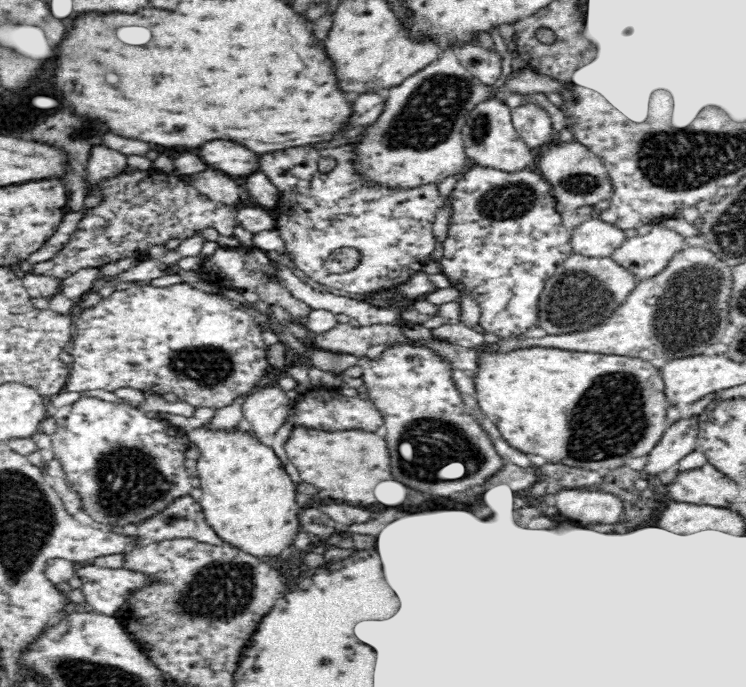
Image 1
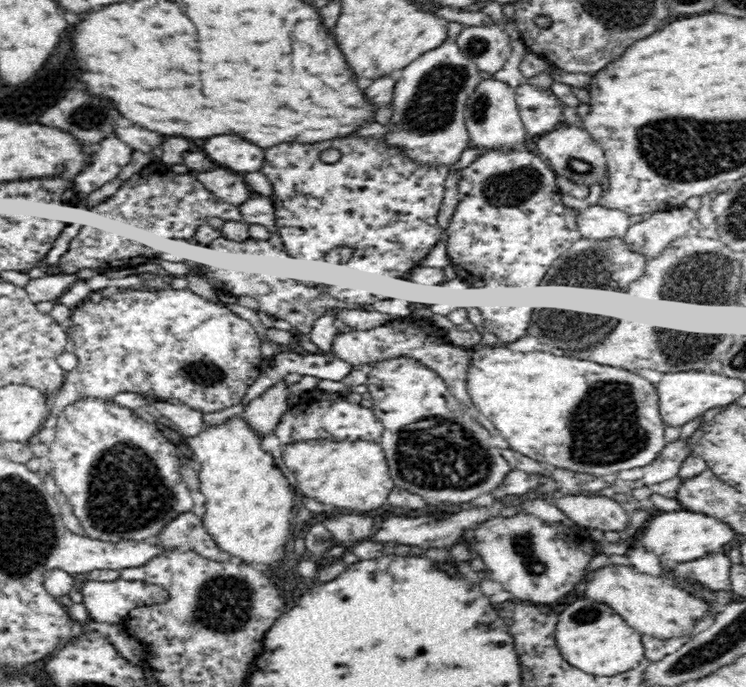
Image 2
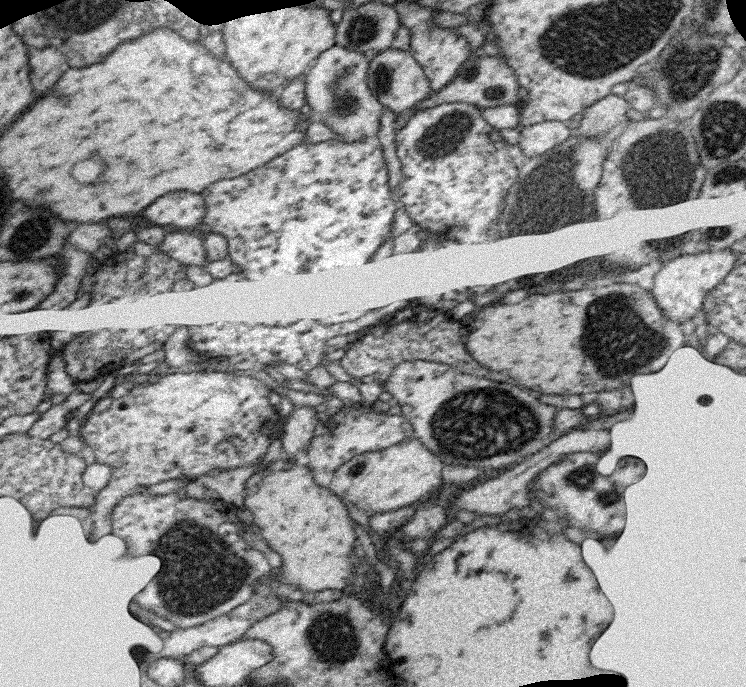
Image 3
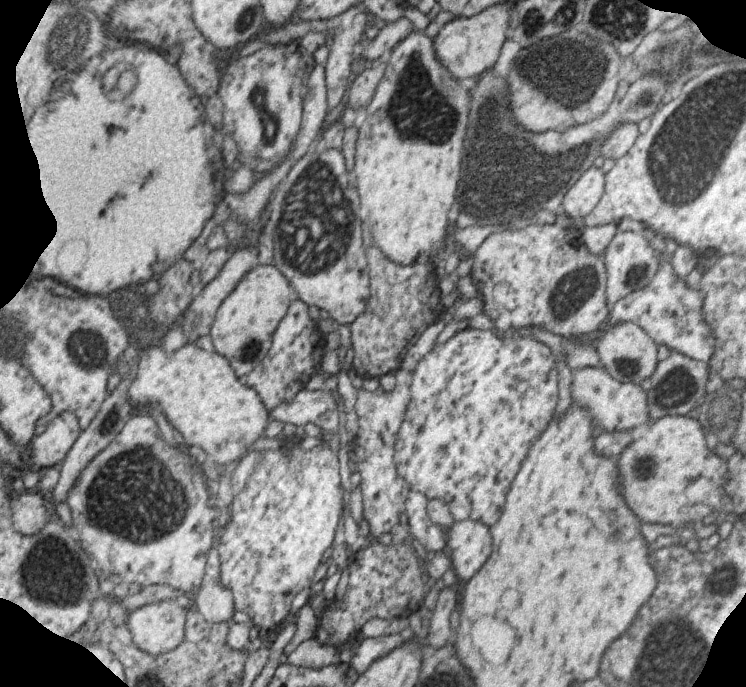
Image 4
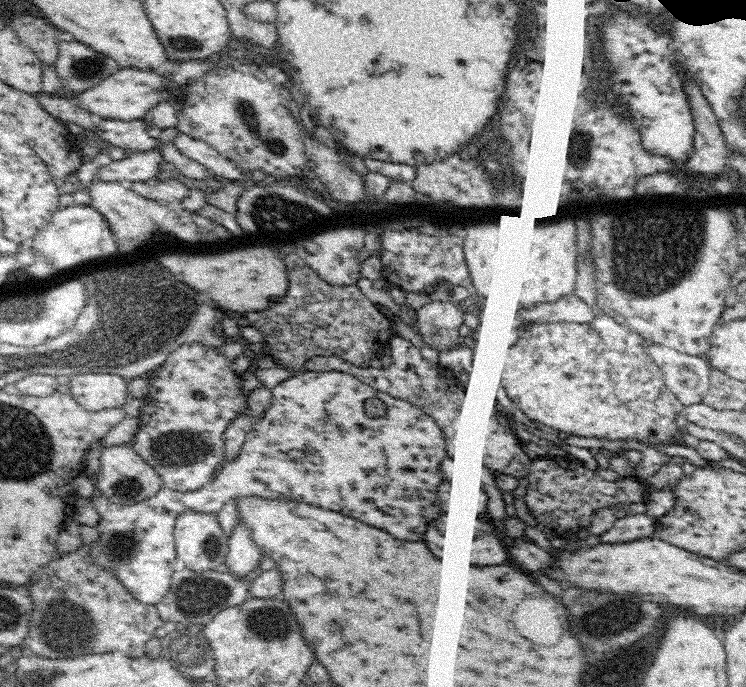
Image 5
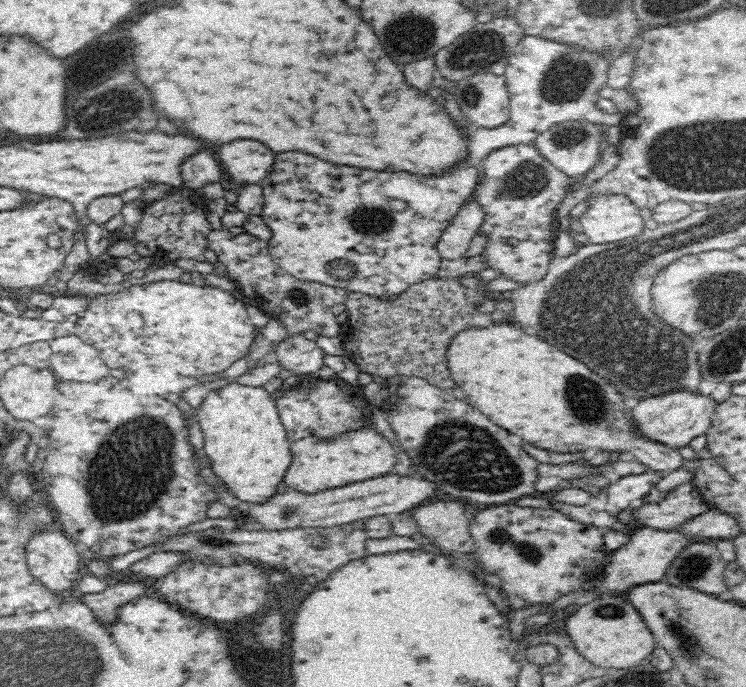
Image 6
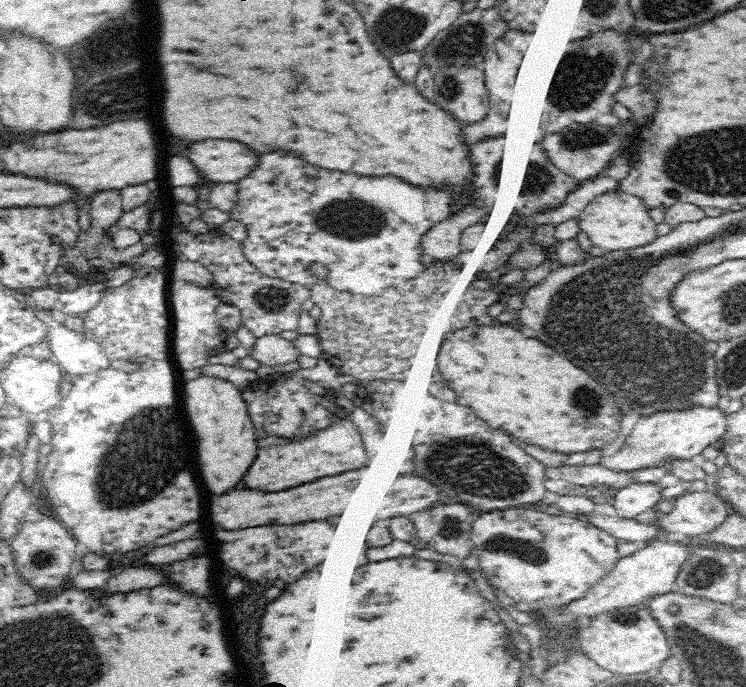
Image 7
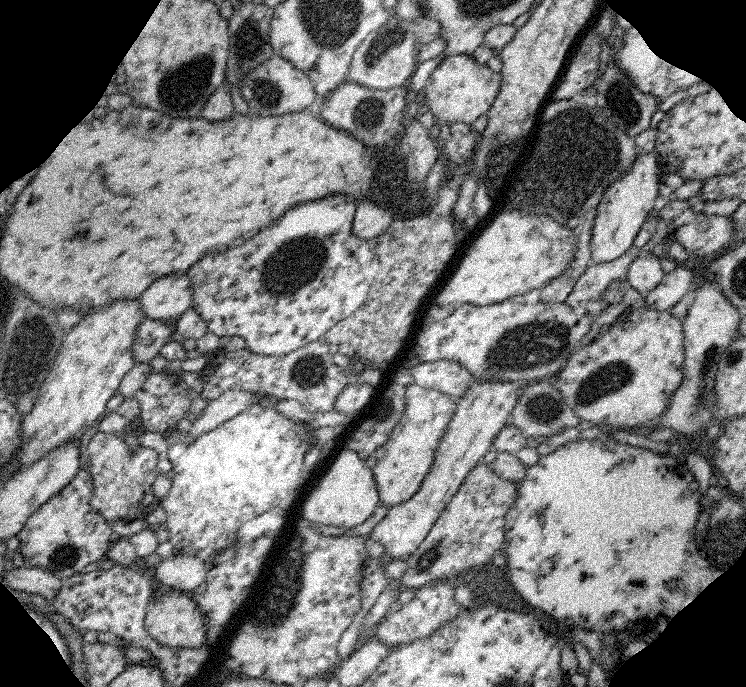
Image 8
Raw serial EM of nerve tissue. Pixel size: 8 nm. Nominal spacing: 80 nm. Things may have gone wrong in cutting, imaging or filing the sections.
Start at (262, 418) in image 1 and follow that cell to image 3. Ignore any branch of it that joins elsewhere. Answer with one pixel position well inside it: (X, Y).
(299, 435)

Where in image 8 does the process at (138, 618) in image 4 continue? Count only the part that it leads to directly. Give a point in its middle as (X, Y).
(175, 620)

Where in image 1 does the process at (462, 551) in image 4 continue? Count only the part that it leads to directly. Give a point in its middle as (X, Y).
(226, 157)

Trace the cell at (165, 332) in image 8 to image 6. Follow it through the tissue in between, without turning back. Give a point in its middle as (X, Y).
(204, 170)

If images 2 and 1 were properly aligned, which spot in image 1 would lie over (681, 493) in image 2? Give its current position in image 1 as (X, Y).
(682, 486)

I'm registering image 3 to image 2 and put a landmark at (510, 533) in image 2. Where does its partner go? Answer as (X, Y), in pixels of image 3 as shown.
(570, 472)

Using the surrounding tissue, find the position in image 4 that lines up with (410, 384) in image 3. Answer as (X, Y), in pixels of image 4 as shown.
(347, 305)

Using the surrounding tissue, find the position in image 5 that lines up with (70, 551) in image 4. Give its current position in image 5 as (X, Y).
(742, 223)

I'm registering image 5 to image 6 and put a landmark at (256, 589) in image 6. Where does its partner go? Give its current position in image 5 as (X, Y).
(523, 147)

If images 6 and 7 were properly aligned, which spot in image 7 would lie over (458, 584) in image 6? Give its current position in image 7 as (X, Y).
(458, 588)

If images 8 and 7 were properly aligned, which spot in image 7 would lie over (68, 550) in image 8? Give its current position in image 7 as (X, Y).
(5, 262)

